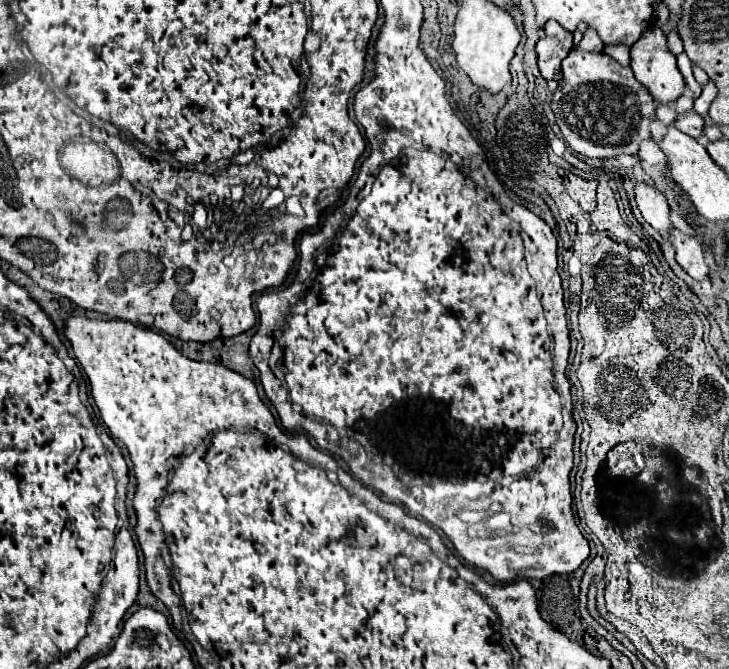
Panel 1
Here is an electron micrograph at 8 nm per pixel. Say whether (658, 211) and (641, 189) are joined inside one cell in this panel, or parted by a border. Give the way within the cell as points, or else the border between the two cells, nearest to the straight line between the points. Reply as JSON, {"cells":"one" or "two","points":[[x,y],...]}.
{"cells":"one","points":[[647,200]]}

